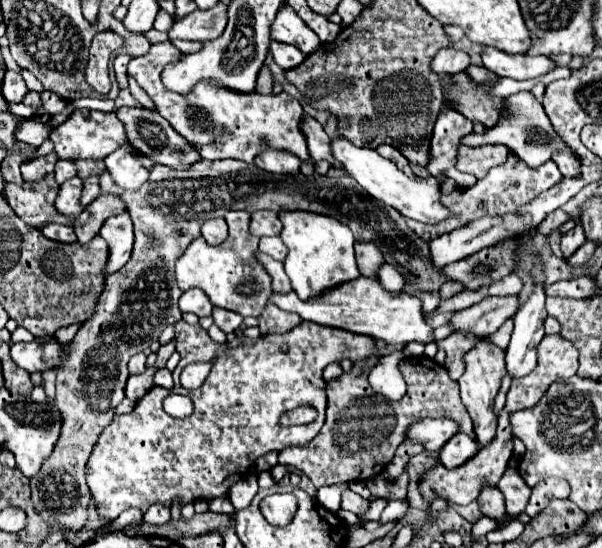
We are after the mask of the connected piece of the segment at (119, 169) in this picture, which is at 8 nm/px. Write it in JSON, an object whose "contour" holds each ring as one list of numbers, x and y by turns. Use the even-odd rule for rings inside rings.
{"contour":[[129,141,119,145,109,157,105,157,105,165,113,181,121,183,123,189,139,189,149,175,139,159,135,159,135,147]]}

